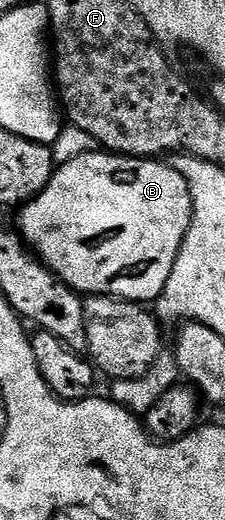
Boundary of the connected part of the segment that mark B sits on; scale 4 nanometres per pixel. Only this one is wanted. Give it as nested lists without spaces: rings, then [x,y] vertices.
[[[97,149],[90,151],[82,157],[74,157],[74,161],[66,161],[59,164],[52,172],[52,179],[42,189],[42,193],[30,202],[23,204],[19,208],[20,227],[19,234],[23,242],[29,248],[34,249],[41,263],[45,263],[68,287],[84,297],[94,295],[108,295],[112,299],[119,299],[129,303],[139,303],[141,305],[151,304],[159,299],[170,273],[174,269],[174,261],[178,257],[178,249],[186,237],[186,233],[192,224],[192,198],[188,182],[167,162],[157,161],[152,157],[129,157],[126,155],[114,155],[105,153]]]

